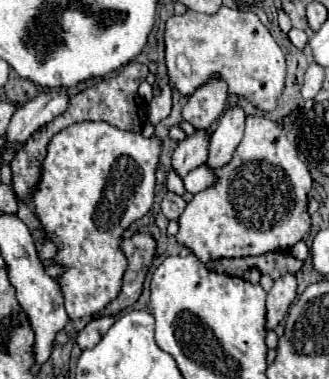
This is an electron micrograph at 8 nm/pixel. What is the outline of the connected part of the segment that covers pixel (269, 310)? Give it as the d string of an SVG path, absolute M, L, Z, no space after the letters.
M286 275L274 281L274 287L270 289L266 299L266 329L268 331L274 329L286 317L286 311L292 299L296 299L296 277Z

